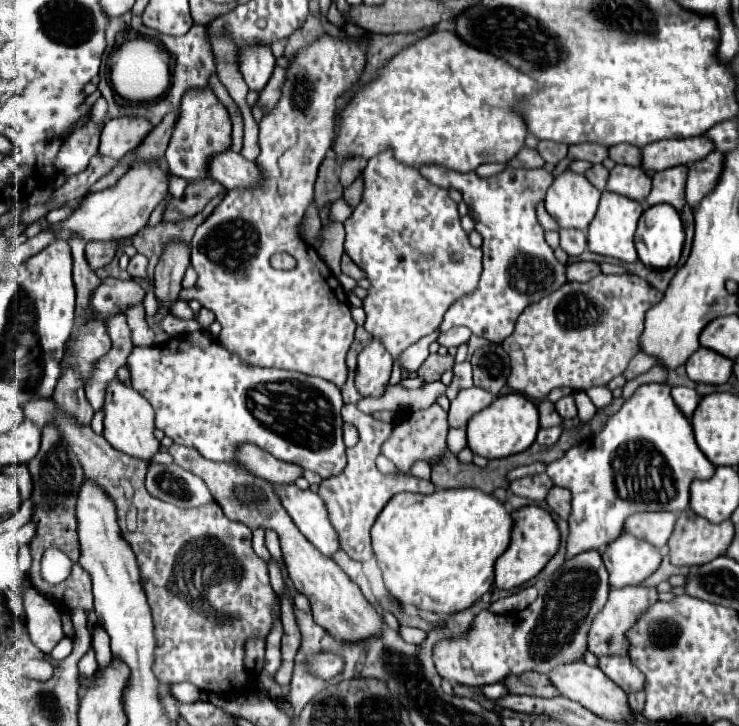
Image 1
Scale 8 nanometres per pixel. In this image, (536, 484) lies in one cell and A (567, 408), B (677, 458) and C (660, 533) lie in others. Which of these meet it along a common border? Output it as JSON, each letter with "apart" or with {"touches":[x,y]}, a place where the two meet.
{"A":"apart","B":{"touches":[549,478]},"C":"apart"}

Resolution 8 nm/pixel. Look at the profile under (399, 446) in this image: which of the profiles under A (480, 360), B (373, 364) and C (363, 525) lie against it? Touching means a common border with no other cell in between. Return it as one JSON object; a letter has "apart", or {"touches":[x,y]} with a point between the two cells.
{"A":"apart","B":"apart","C":{"touches":[387,439]}}

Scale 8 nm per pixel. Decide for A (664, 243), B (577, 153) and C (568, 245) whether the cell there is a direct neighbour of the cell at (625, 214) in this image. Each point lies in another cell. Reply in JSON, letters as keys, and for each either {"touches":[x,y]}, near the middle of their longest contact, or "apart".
{"A":{"touches":[634,234]},"B":"apart","C":{"touches":[586,239]}}

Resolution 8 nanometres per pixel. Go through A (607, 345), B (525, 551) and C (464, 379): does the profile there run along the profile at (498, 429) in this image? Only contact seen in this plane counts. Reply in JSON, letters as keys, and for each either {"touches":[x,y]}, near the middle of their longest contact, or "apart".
{"A":{"touches":[525,396]},"B":"apart","C":"apart"}

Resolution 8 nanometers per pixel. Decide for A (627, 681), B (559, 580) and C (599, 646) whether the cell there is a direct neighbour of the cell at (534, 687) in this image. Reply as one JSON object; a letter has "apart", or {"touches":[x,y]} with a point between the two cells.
{"A":"apart","B":{"touches":[522,673]},"C":"apart"}

